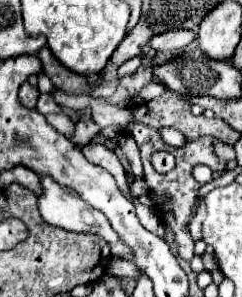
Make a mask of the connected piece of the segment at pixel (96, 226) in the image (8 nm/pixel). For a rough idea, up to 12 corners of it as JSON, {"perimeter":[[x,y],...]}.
{"perimeter":[[41,177],[39,213],[67,231],[91,231],[127,261],[109,219],[73,189]]}

